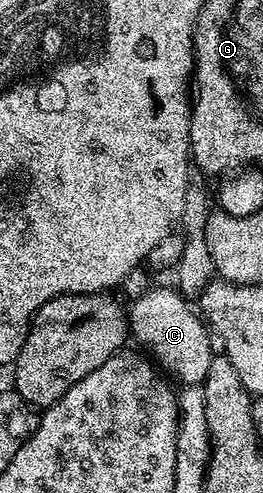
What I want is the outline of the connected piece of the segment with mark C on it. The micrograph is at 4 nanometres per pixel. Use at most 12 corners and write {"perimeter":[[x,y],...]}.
{"perimeter":[[179,290],[130,303],[129,330],[168,375],[202,384],[212,335]]}

